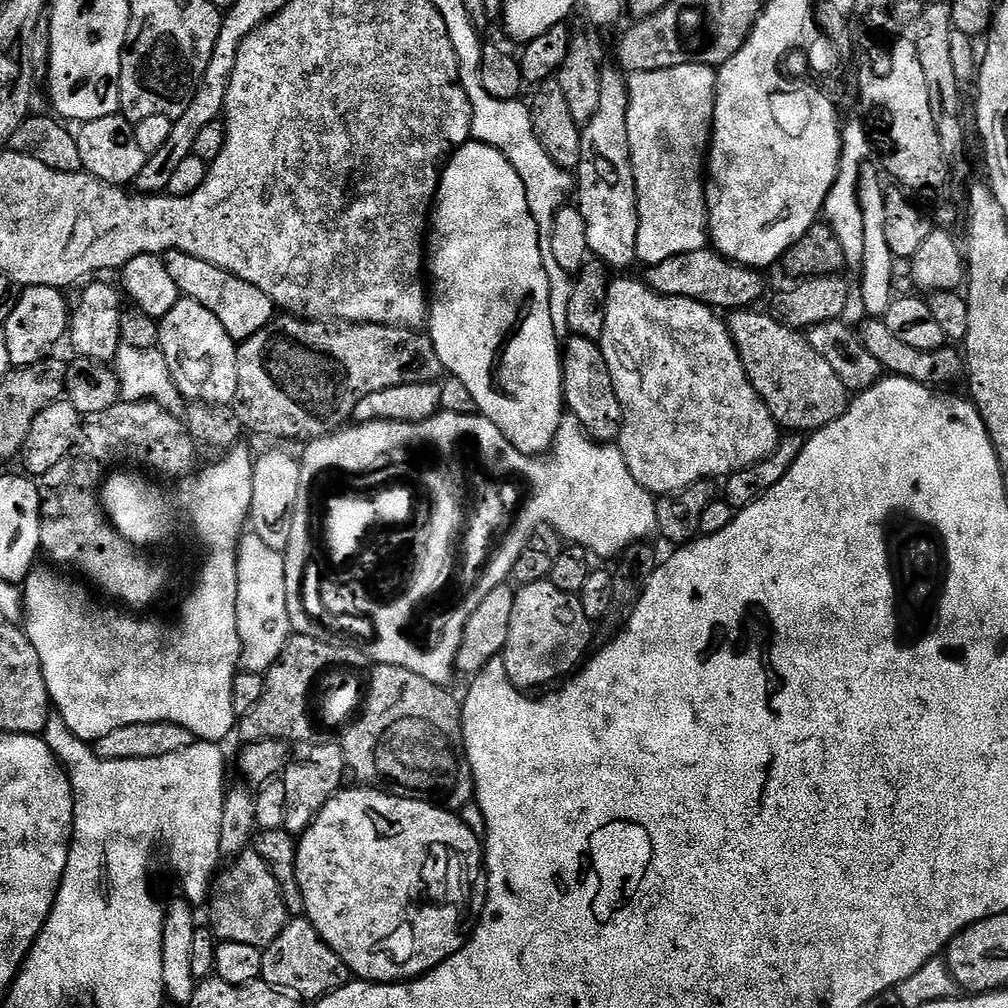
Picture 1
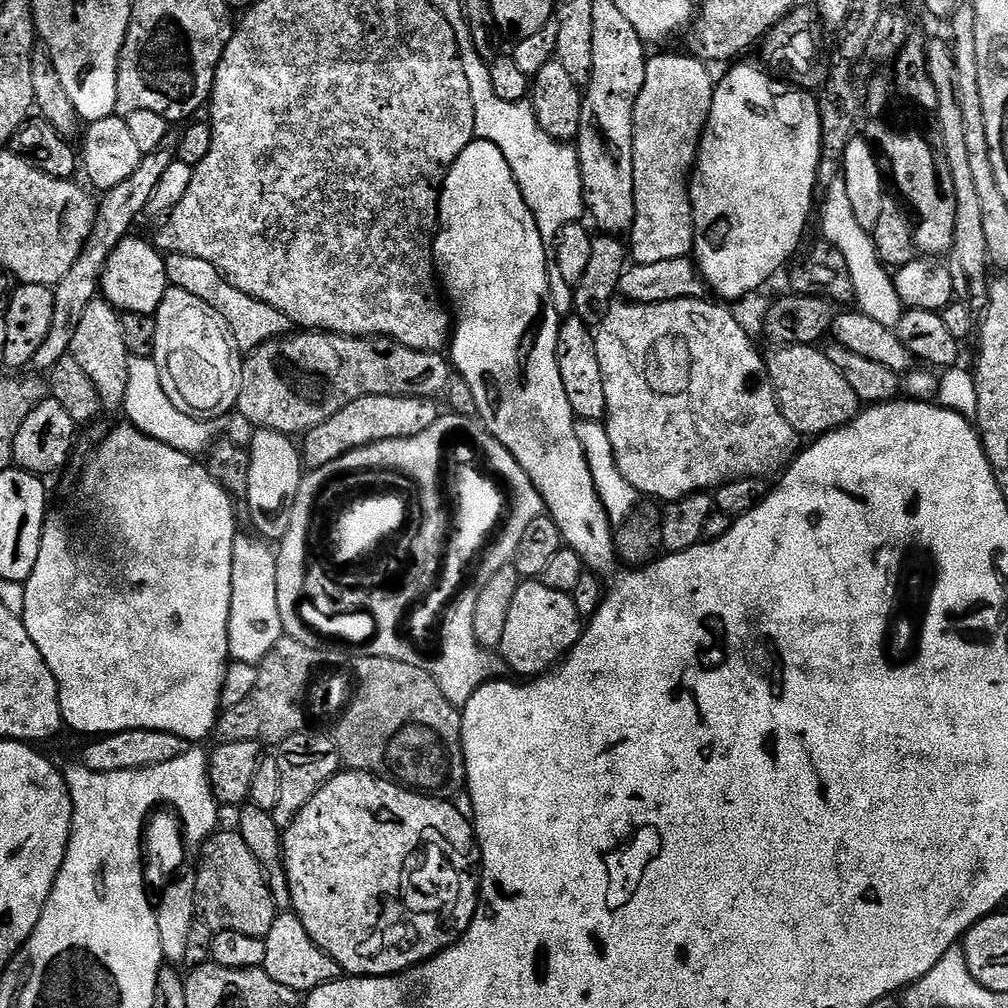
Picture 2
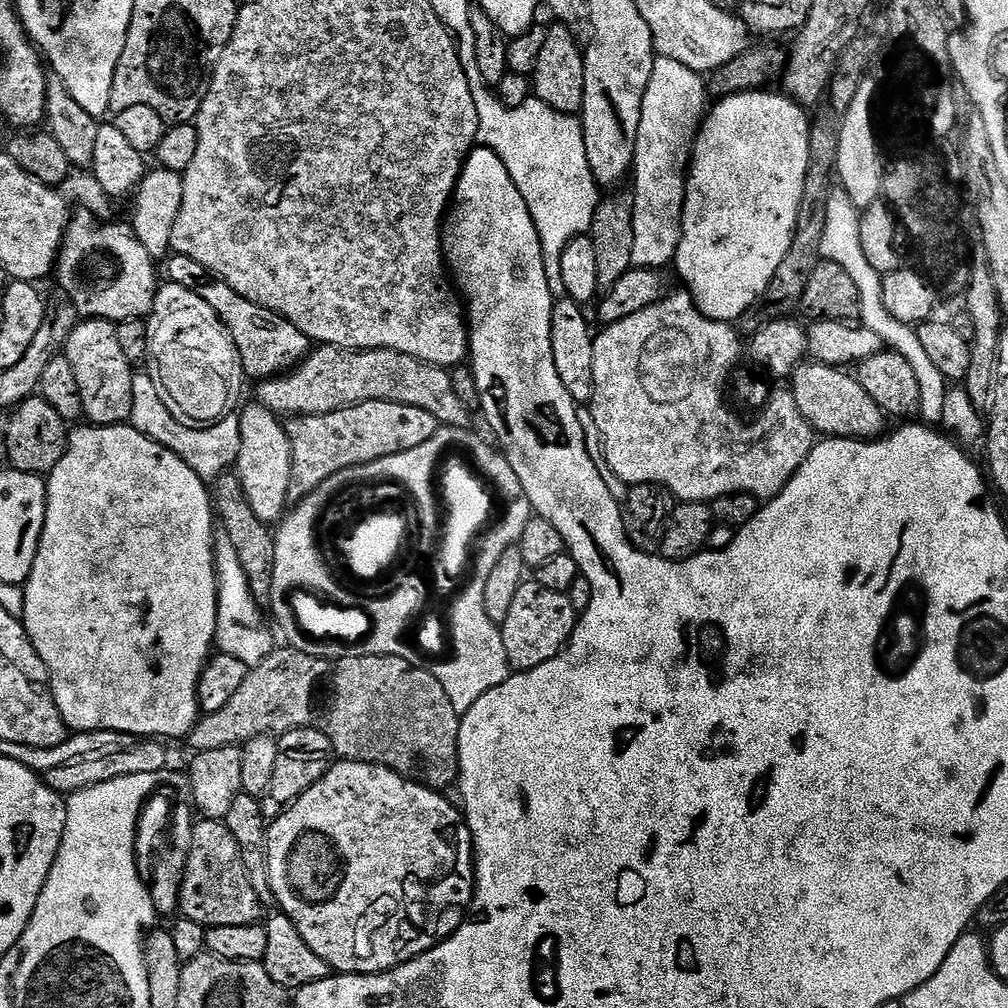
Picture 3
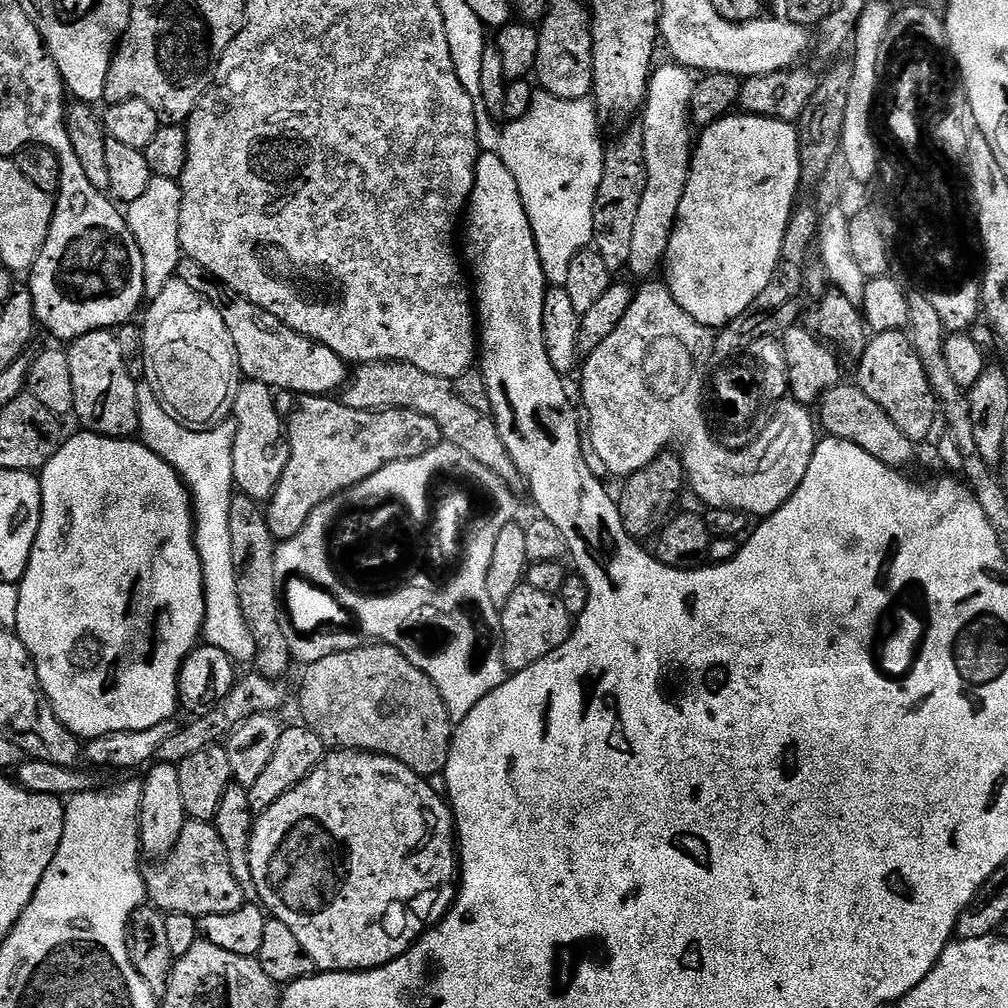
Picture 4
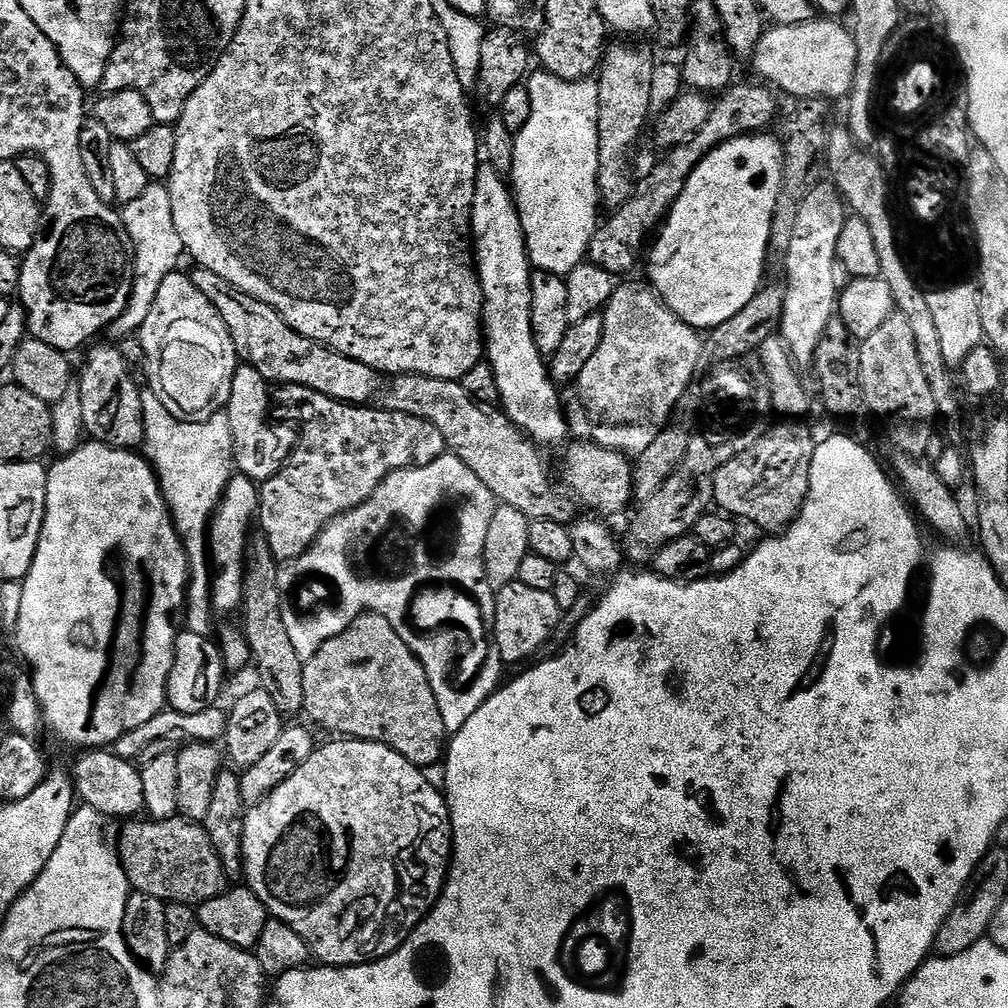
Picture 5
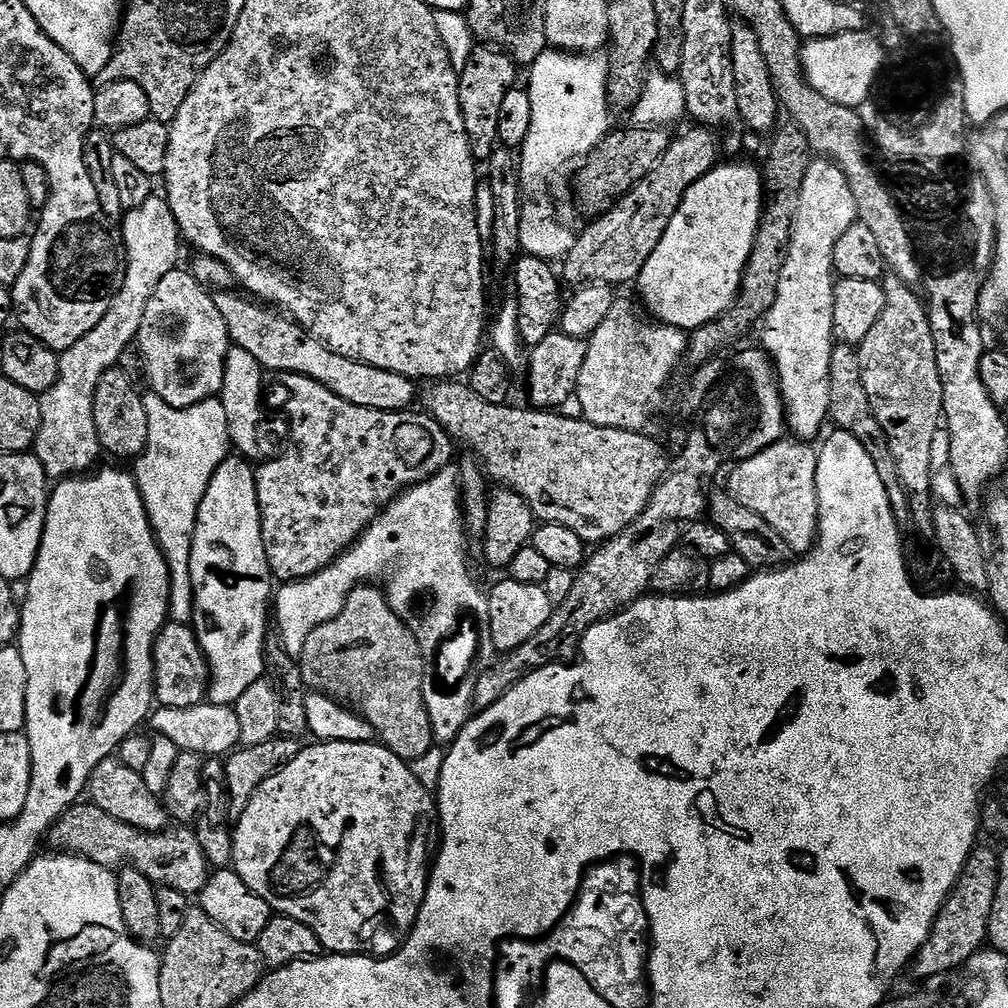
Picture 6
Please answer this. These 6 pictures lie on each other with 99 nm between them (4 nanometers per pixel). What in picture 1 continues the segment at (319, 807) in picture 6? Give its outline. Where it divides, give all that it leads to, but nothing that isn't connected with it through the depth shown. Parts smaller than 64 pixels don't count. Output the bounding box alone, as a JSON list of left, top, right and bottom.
[296,786,488,984]

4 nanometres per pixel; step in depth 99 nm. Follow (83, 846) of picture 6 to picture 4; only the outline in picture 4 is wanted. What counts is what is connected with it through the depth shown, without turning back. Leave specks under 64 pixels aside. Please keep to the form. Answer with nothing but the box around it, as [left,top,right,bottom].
[142,820,246,918]

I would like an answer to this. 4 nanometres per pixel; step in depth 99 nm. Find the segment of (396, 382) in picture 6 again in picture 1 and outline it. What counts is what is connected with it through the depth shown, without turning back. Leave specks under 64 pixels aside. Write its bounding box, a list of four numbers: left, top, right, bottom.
[162,252,278,342]

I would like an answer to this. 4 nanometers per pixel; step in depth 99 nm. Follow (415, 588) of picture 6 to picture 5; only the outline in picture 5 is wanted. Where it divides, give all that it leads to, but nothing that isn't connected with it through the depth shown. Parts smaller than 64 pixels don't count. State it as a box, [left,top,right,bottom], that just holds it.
[278,454,506,734]

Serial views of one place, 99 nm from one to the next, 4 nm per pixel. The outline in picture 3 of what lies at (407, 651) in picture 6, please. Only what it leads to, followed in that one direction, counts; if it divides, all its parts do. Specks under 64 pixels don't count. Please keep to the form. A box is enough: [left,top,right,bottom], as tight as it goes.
[322,656,461,790]

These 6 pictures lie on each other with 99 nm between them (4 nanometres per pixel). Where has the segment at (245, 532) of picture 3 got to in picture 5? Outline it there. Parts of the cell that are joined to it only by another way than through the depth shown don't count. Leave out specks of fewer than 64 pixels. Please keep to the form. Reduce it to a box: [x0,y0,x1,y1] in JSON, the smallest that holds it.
[242,534,305,714]

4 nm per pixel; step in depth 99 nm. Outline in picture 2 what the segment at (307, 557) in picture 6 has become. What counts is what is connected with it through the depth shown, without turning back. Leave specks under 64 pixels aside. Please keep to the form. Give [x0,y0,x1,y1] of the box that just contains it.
[303,396,442,470]

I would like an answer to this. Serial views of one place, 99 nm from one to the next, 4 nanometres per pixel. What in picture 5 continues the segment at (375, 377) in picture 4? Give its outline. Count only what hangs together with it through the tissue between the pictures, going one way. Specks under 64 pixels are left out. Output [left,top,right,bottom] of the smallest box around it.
[382,376,573,522]

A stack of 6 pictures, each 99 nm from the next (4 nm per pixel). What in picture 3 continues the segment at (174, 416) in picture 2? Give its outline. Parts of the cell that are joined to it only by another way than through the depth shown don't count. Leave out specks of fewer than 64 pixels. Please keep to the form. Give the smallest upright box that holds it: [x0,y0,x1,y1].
[131,375,242,482]

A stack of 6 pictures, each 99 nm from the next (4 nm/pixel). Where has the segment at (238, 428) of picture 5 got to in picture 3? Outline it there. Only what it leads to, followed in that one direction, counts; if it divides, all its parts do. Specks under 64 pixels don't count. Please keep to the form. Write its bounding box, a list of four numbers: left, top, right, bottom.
[234,402,292,526]

